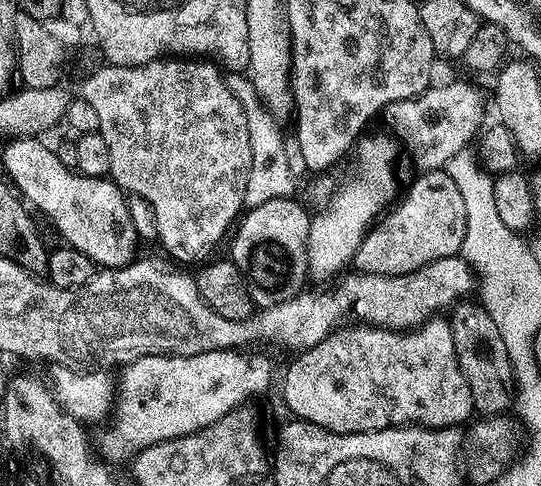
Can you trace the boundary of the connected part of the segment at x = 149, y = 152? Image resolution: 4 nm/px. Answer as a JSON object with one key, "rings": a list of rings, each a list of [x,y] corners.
{"rings":[[[162,59],[146,65],[110,65],[105,63],[102,66],[102,69],[95,70],[82,83],[79,93],[80,96],[87,99],[87,103],[91,103],[91,107],[95,107],[95,112],[99,115],[99,132],[103,135],[103,139],[107,139],[107,147],[111,151],[109,177],[126,194],[141,197],[152,207],[157,228],[157,241],[175,260],[198,260],[197,262],[200,262],[202,259],[208,258],[210,256],[210,254],[208,255],[209,248],[220,243],[221,236],[225,232],[227,232],[226,234],[230,232],[231,226],[238,220],[239,214],[242,212],[248,172],[251,171],[250,132],[247,131],[247,116],[244,115],[239,99],[228,89],[228,83],[222,70],[209,59]]]}

